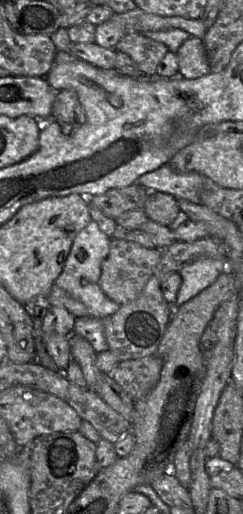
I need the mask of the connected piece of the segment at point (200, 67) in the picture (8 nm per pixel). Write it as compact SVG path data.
M190 37L179 47L177 52L179 77L196 79L208 75L209 60L202 39Z

